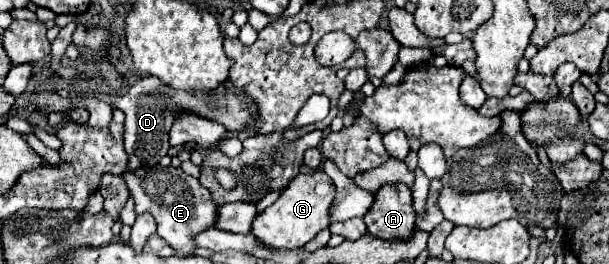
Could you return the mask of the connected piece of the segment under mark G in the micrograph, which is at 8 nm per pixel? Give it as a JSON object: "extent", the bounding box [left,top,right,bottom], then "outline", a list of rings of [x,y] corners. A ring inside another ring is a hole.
{"extent":[252,170,336,248],"outline":[[[314,170],[312,174],[298,174],[290,180],[274,204],[268,206],[262,216],[256,216],[252,234],[274,248],[300,248],[310,242],[320,230],[330,226],[332,220],[328,216],[328,208],[332,206],[334,194],[336,186],[332,186],[330,178],[322,170]]]}

